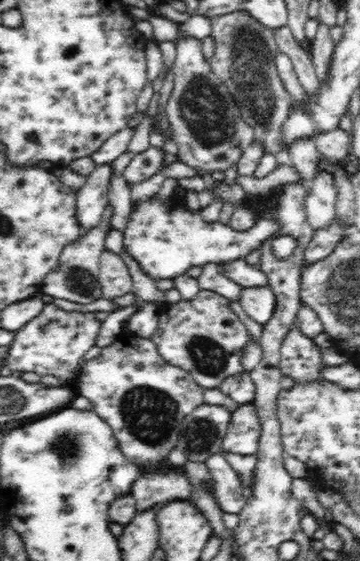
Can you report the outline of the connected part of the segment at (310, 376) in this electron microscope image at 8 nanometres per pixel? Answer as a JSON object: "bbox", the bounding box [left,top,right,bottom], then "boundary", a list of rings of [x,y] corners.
{"bbox":[280,325,323,384],"boundary":[[[297,325],[284,339],[280,349],[280,369],[283,375],[290,376],[297,384],[299,382],[317,382],[323,380],[321,369],[323,358],[321,349],[313,339],[307,339]]]}

